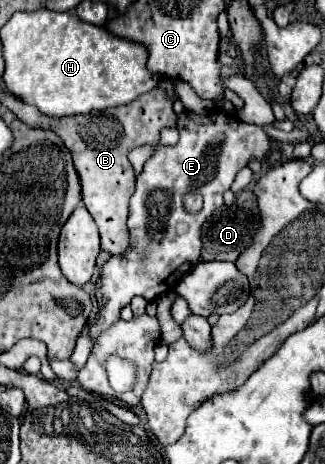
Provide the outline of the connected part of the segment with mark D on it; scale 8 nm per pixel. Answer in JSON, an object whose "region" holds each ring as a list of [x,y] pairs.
{"region":[[[245,189],[237,195],[237,201],[233,205],[223,205],[219,211],[215,211],[207,223],[201,229],[201,261],[231,261],[235,263],[237,257],[253,243],[255,233],[261,227],[261,215],[255,201],[253,191]]]}

